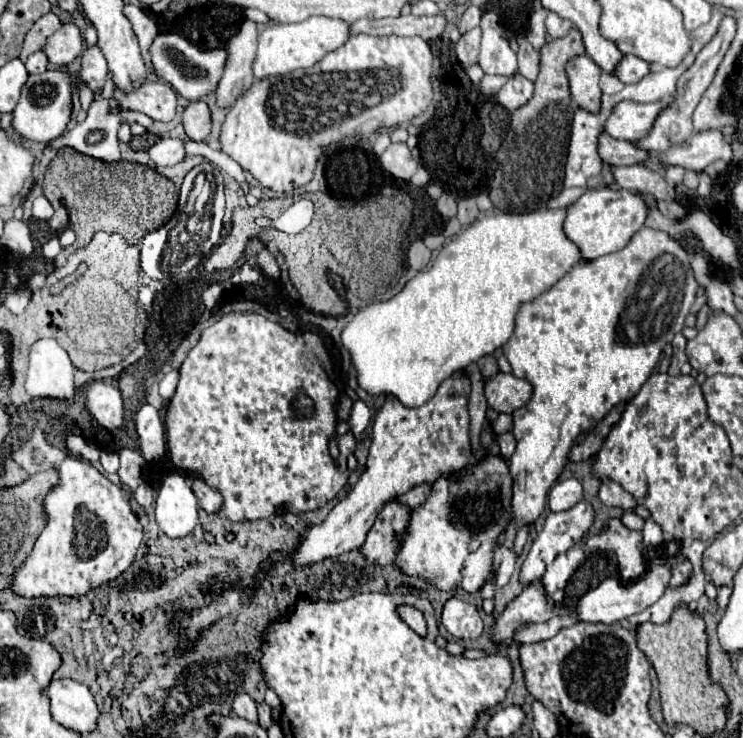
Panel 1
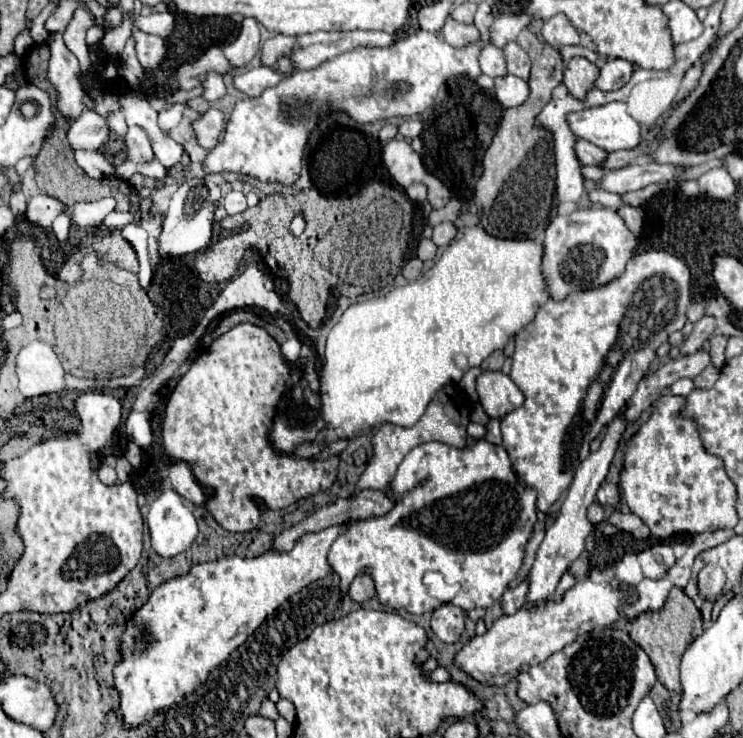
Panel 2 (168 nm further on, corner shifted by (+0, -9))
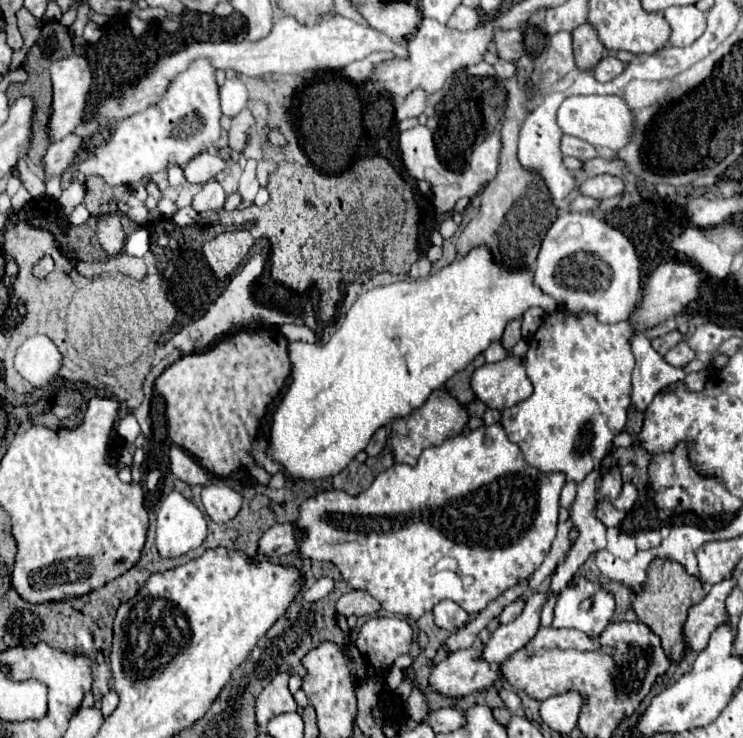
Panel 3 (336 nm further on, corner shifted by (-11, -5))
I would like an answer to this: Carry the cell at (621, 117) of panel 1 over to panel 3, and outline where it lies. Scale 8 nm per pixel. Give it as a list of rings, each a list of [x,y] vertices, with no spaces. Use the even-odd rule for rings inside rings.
[[[568,96],[558,108],[556,122],[562,134],[576,136],[592,146],[604,146],[614,152],[628,144],[628,132],[632,132],[632,112],[618,96]]]

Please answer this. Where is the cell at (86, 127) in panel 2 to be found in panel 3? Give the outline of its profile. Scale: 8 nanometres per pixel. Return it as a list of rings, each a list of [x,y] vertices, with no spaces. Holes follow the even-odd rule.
[[[76,134],[66,136],[64,140],[60,140],[60,144],[52,144],[42,158],[42,168],[44,168],[46,180],[60,176],[60,172],[64,172],[72,164],[72,160],[76,158],[76,154],[82,146],[84,146],[84,138],[78,138]]]

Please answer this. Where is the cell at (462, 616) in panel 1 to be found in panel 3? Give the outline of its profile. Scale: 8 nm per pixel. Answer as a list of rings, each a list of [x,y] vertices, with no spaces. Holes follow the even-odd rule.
[[[440,600],[436,606],[434,606],[434,622],[436,626],[448,630],[448,632],[454,632],[462,626],[466,626],[468,622],[468,614],[452,600]]]

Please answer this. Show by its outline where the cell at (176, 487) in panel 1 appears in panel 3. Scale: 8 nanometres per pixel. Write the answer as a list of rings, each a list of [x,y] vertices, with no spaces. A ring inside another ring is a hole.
[[[171,491],[156,508],[156,548],[164,558],[178,558],[206,538],[202,512],[180,492]]]

